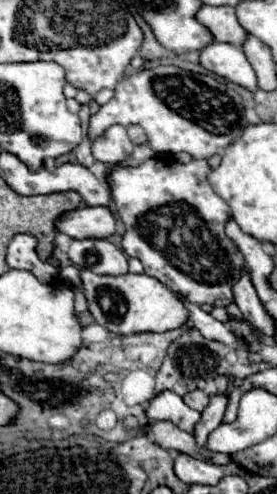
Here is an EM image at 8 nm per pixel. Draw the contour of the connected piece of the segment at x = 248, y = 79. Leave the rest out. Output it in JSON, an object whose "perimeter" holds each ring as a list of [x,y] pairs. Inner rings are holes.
{"perimeter":[[[211,42],[199,52],[199,62],[209,72],[227,78],[247,90],[257,90],[257,80],[243,50],[225,42]]]}

